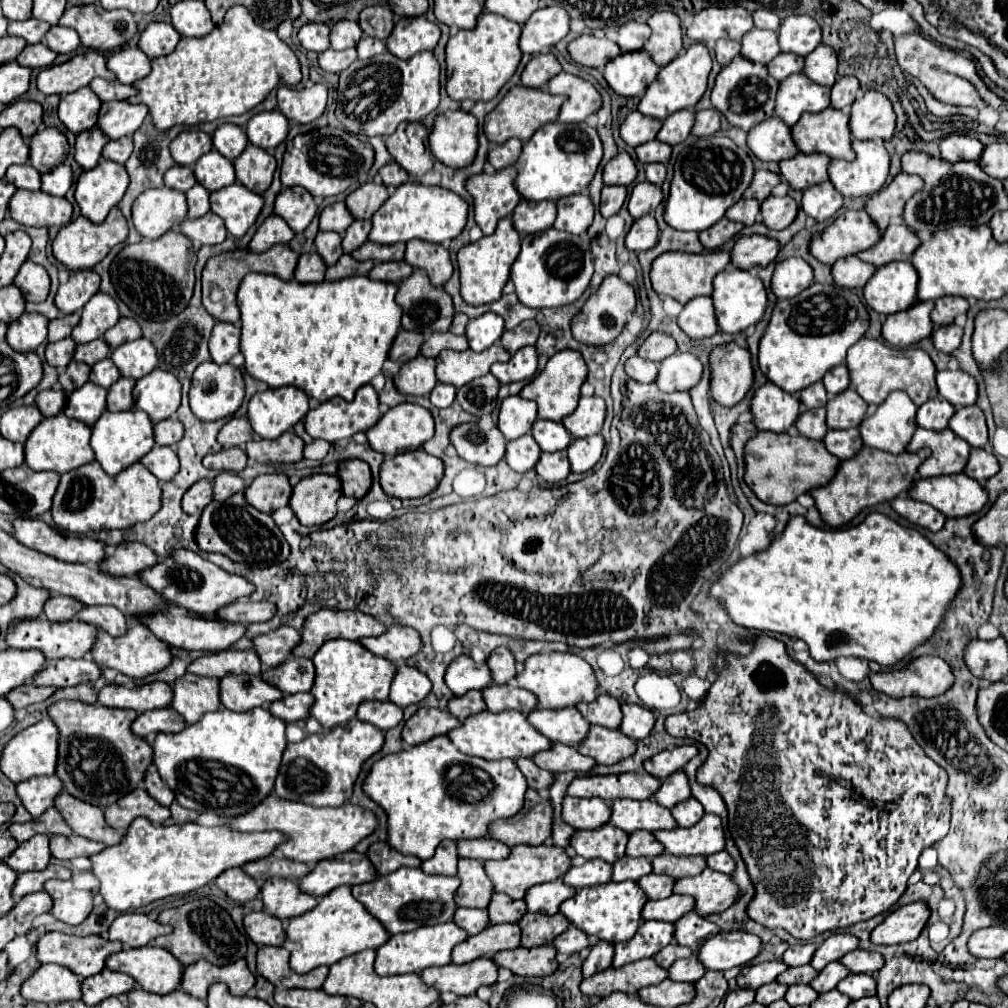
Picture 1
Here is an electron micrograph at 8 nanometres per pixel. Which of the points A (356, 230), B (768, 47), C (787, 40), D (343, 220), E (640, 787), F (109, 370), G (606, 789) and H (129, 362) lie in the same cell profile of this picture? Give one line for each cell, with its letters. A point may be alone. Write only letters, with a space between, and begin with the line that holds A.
A
B
C
D
E G
F
H

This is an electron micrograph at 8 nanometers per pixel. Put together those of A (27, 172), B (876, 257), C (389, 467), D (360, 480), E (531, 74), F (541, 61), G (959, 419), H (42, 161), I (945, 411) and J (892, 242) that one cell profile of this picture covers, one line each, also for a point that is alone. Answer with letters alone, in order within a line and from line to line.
A
B J
C
D
E F
G
H
I

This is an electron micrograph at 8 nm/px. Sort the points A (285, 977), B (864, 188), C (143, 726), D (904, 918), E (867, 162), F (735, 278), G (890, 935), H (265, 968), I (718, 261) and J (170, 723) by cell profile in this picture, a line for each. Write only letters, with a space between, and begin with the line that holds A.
A H
B E
C J
D G
F
I

